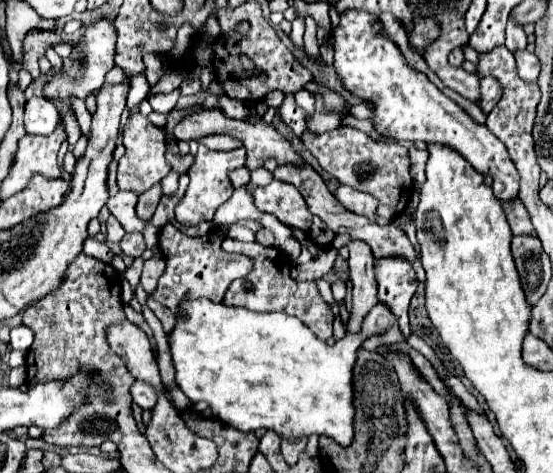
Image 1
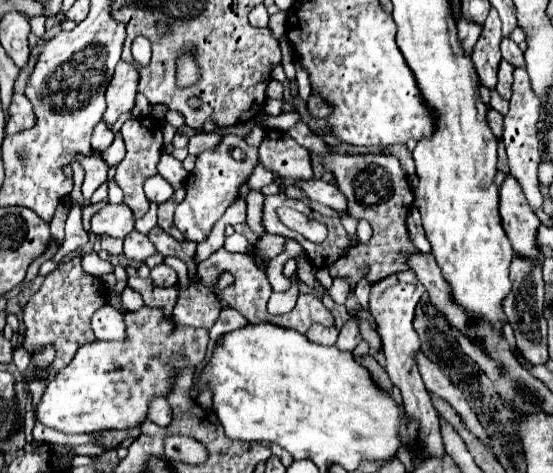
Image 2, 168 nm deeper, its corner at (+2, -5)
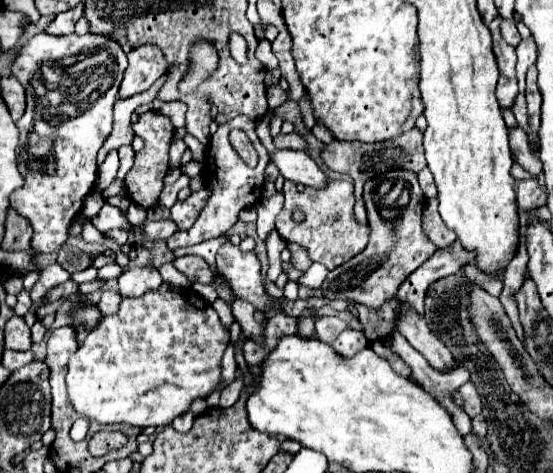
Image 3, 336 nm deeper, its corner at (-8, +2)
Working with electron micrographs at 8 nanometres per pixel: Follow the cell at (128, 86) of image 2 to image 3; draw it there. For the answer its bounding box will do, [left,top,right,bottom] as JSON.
[120,45,168,99]

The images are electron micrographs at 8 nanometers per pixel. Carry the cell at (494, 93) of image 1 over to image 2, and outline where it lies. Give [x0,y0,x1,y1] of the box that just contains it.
[496,60,512,100]

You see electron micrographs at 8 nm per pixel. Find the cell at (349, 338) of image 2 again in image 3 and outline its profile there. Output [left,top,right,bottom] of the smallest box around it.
[332,331,368,357]

